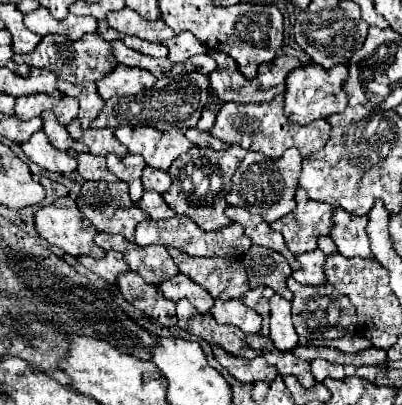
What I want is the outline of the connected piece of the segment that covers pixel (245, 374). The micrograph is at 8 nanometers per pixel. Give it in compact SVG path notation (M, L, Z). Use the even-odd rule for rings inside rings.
M213 349L213 355L215 359L221 363L221 367L225 367L229 371L229 375L233 375L239 383L259 383L259 381L273 381L277 377L277 369L273 365L269 365L263 357L257 357L257 359L235 359L233 355L225 353L223 349Z

